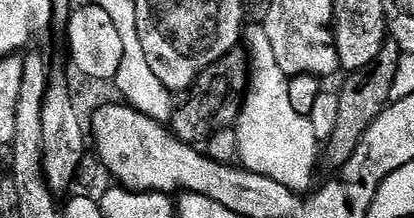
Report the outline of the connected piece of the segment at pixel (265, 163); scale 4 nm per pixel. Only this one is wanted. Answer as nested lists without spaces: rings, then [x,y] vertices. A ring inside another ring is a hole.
[[[253,25],[243,34],[243,46],[250,60],[250,74],[241,112],[235,123],[237,158],[246,170],[276,180],[288,190],[305,192],[314,185],[313,165],[319,162],[319,143],[308,117],[295,112],[287,100],[287,76],[275,64],[275,52],[271,49],[271,40],[267,40],[264,25]]]

